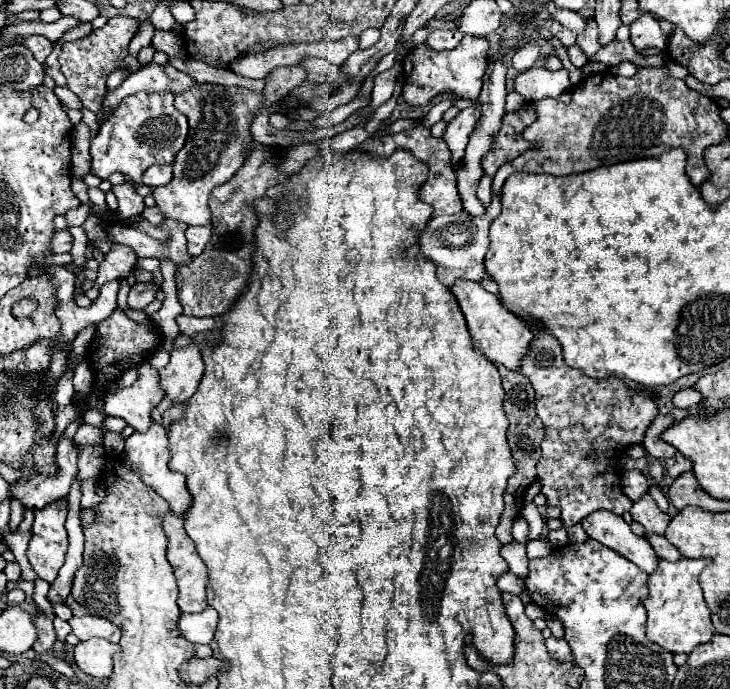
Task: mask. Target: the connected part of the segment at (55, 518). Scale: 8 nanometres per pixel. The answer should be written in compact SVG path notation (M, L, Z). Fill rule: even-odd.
M61 498L37 512L31 526L27 558L39 578L53 582L65 562L67 552L67 498Z

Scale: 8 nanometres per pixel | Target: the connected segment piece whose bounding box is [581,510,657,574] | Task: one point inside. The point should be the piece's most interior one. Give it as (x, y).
(604, 526)

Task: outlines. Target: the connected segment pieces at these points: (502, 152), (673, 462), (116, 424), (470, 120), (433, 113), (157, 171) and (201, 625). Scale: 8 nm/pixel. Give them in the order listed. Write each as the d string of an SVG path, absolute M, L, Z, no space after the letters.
M527 102L521 110L503 116L503 122L501 122L501 128L499 128L495 140L493 140L493 146L487 154L483 154L483 160L481 160L483 172L487 176L493 178L495 172L505 162L509 162L509 160L513 160L533 148L533 144L523 138L523 130L531 122L535 122L535 118L537 118L537 114L535 114L533 102Z
M677 452L673 458L665 460L665 468L667 468L667 474L669 474L671 478L679 478L681 474L689 472L689 470L693 468L693 464L691 464L691 460L687 460L685 456L681 456L681 454Z
M107 416L105 422L103 422L103 432L121 432L125 426L127 426L127 422L122 418Z
M479 104L461 110L461 114L447 124L447 128L441 136L447 142L447 148L451 152L451 168L453 170L457 170L463 164L465 148L467 148L467 142L469 142L473 130L475 130L479 116L481 116Z
M449 98L449 100L443 100L443 102L439 102L437 106L433 106L431 110L429 110L429 114L425 116L425 122L427 122L427 128L431 128L433 124L437 124L439 120L441 120L441 116L443 116L443 112L449 108L449 106L453 106L455 104L455 100L453 98Z
M155 165L149 170L145 170L142 176L142 182L146 186L159 187L167 185L173 178L172 165Z
M209 606L199 613L181 613L179 630L193 644L209 644L217 626L217 612Z

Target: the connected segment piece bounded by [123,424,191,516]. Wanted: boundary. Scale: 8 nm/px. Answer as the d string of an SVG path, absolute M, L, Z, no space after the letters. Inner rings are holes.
M151 424L151 428L141 434L141 432L133 432L127 440L125 440L125 454L123 458L127 460L127 464L133 468L135 474L139 474L139 478L143 480L143 484L147 484L149 488L153 488L161 498L167 500L169 508L177 514L177 516L185 516L185 512L191 508L191 494L185 486L185 478L181 478L177 472L169 470L169 442L167 442L167 432L163 426L159 424Z

